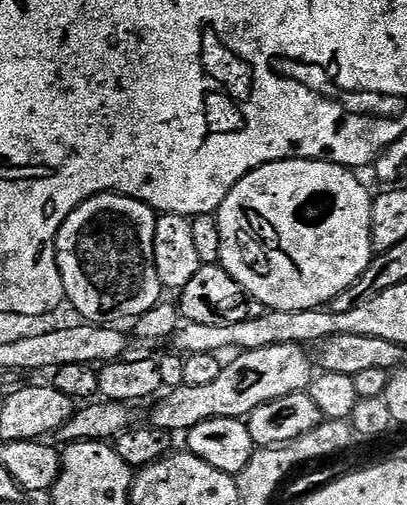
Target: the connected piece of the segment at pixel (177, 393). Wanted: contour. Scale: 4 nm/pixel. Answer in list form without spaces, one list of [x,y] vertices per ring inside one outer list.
[[[288,344],[234,355],[237,357],[222,367],[215,382],[174,388],[166,400],[158,399],[153,408],[152,427],[185,434],[199,426],[199,422],[207,422],[211,418],[247,418],[259,406],[275,398],[306,391],[315,379],[315,360],[305,352],[308,351],[300,344]]]

